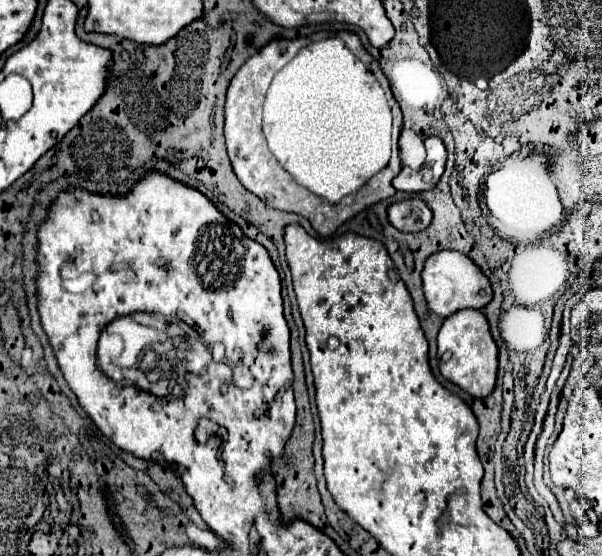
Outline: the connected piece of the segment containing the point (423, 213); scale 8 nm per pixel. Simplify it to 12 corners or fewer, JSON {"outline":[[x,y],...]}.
{"outline":[[420,199],[388,207],[388,221],[402,233],[418,233],[432,221]]}

